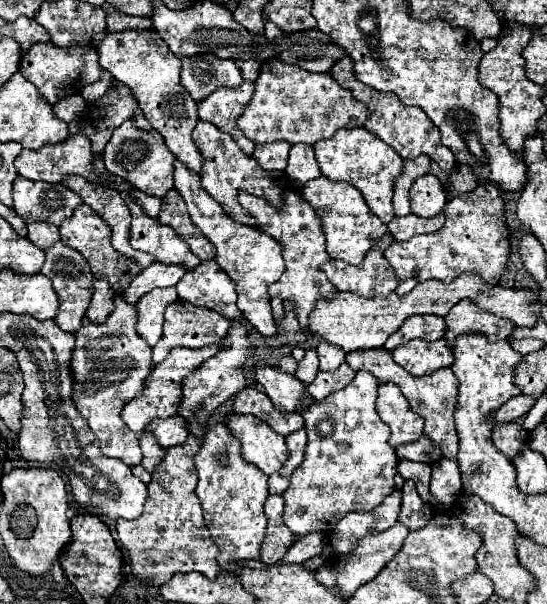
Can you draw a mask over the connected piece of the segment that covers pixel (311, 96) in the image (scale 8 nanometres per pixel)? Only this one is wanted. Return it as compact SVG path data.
M267 60L261 64L255 94L239 116L237 126L255 144L275 140L315 144L317 140L331 138L339 128L363 128L367 118L369 108L355 100L347 88L335 84L331 74L311 74L279 60Z

